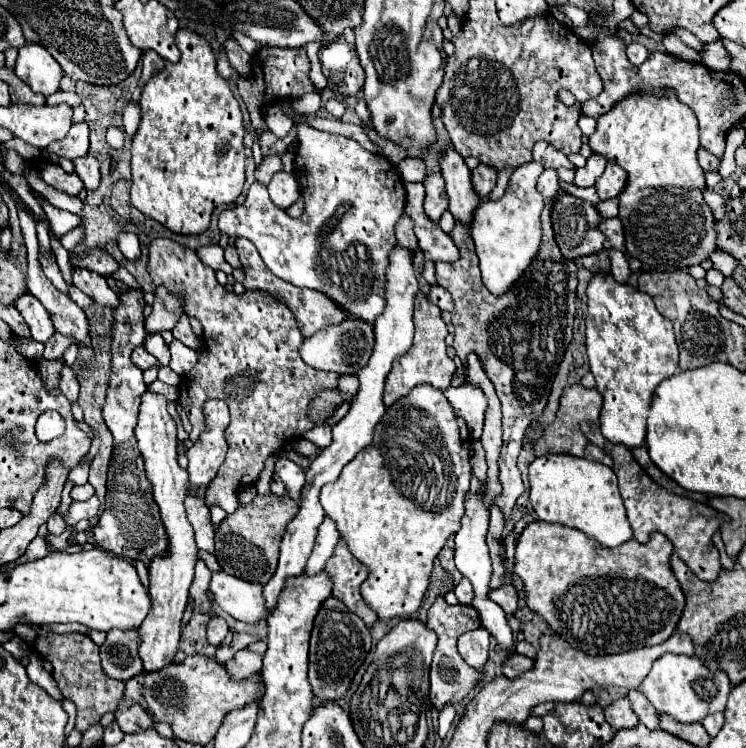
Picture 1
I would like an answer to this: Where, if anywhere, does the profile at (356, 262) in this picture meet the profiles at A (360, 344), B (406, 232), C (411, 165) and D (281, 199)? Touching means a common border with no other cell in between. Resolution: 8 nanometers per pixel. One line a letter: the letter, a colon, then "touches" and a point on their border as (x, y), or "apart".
A: touches (362, 319)
B: touches (395, 230)
C: touches (399, 174)
D: touches (272, 200)

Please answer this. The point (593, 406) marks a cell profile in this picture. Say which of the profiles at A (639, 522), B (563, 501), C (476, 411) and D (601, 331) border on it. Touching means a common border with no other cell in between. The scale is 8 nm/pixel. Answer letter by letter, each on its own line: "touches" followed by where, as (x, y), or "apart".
A: touches (592, 442)
B: touches (577, 456)
C: apart
D: touches (601, 403)

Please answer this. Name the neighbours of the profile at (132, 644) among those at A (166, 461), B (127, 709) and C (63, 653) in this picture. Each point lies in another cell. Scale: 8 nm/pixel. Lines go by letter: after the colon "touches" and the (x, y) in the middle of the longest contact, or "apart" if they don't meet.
A: touches (139, 650)
B: apart
C: touches (105, 671)

